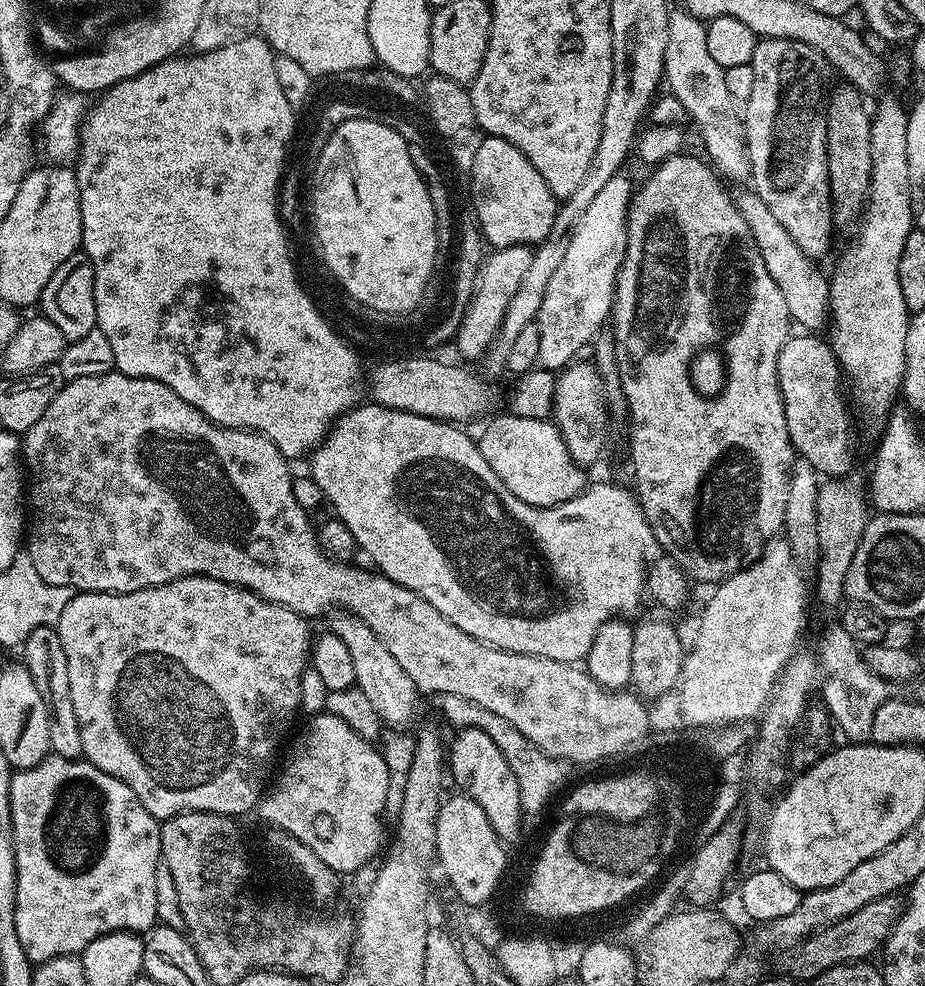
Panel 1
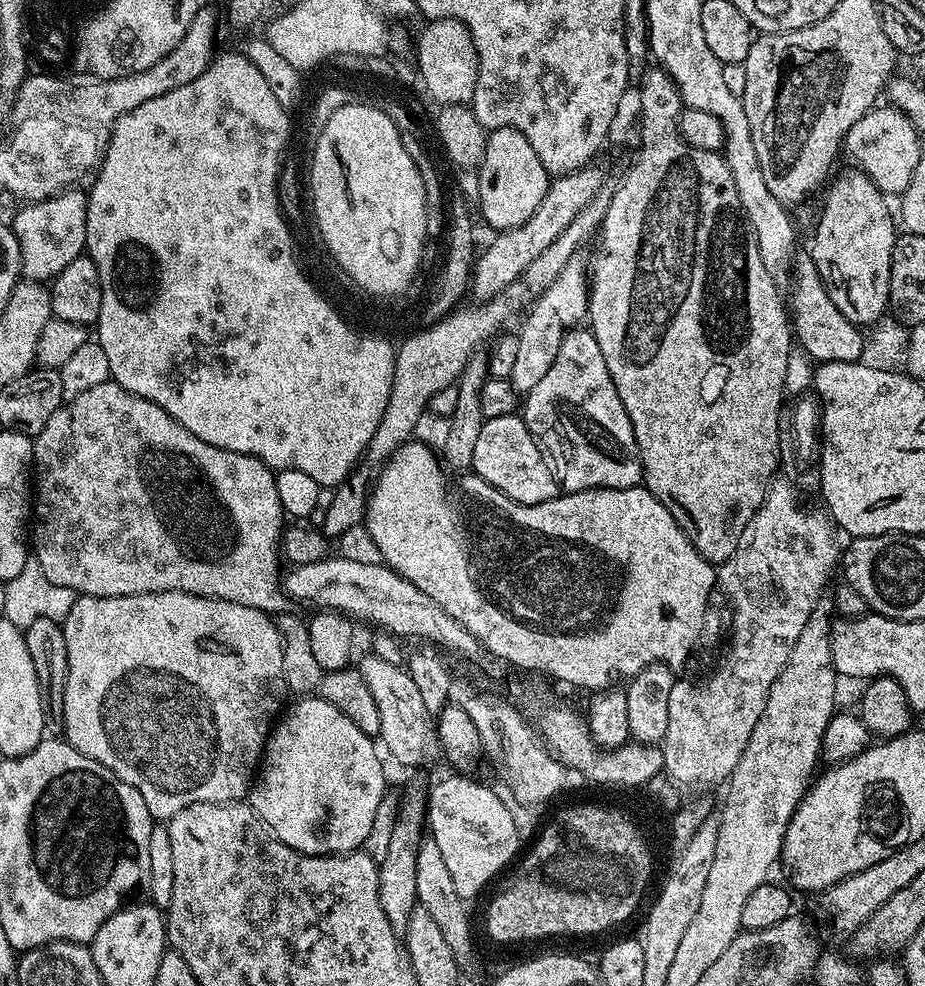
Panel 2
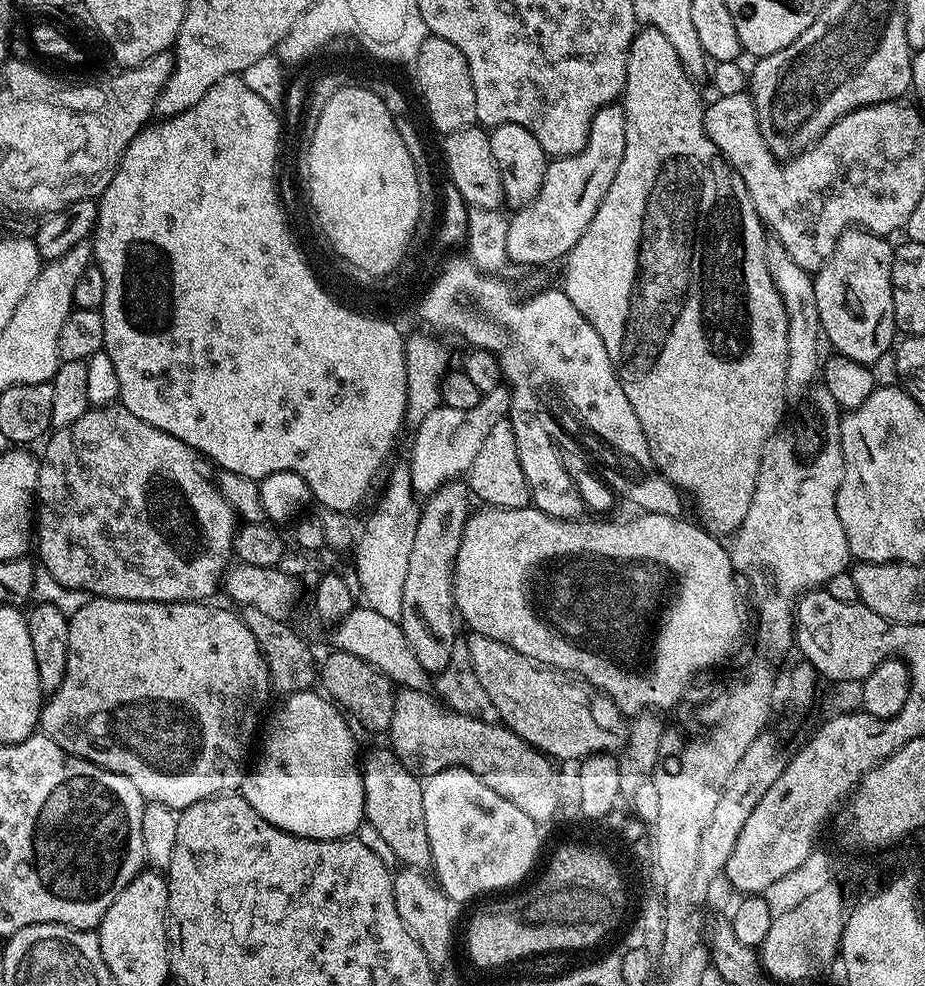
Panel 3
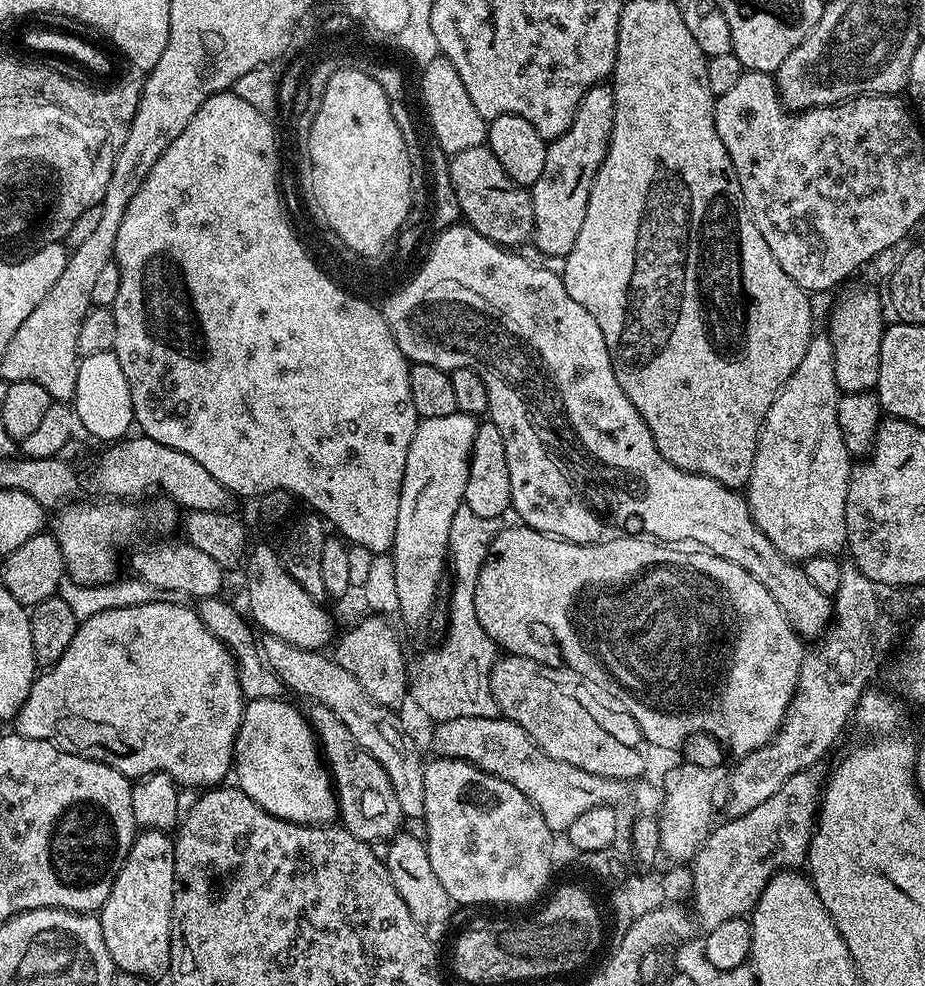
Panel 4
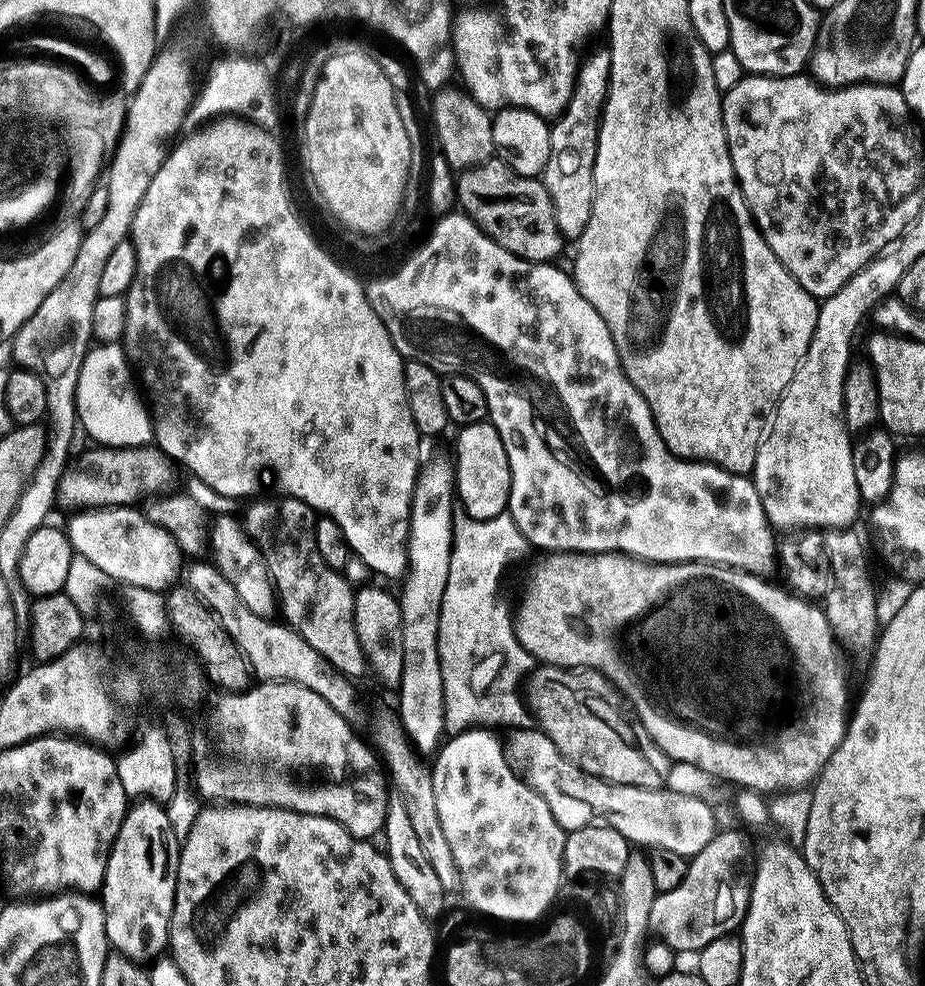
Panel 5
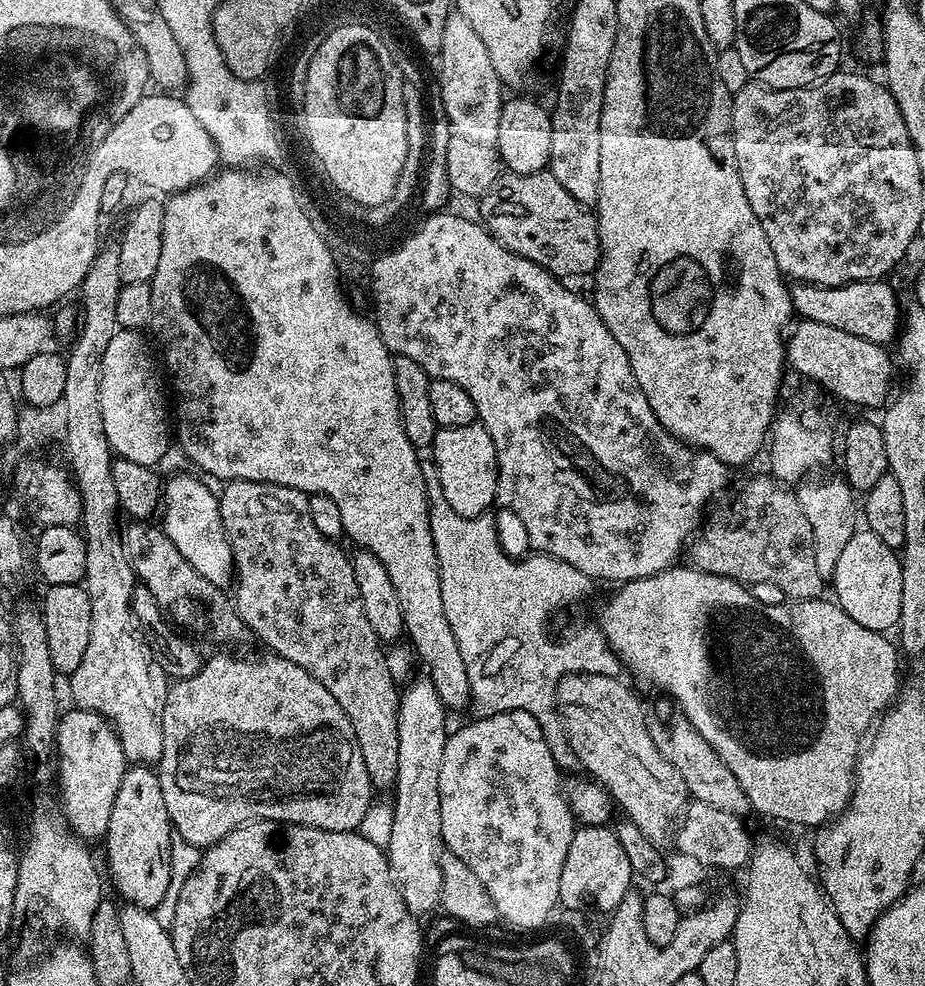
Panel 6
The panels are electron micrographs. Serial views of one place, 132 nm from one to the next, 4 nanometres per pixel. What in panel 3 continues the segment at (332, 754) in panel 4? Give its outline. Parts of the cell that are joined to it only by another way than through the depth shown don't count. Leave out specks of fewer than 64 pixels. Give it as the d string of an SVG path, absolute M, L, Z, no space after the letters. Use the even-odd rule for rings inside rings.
M391 747L372 748L362 756L364 818L394 850L401 865L428 870L432 868L430 838L426 838L426 818L422 810L421 777L396 757Z

